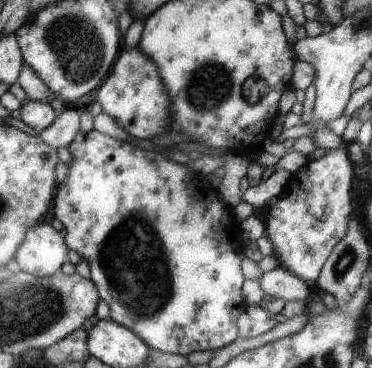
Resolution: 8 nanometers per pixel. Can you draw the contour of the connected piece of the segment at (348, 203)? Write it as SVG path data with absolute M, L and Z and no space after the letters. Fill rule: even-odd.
M343 141L338 149L328 150L324 157L307 161L298 173L292 174L280 201L267 209L265 235L272 242L274 255L280 266L302 281L314 283L334 247L346 237L352 213L352 163L348 159L347 148L348 145Z

